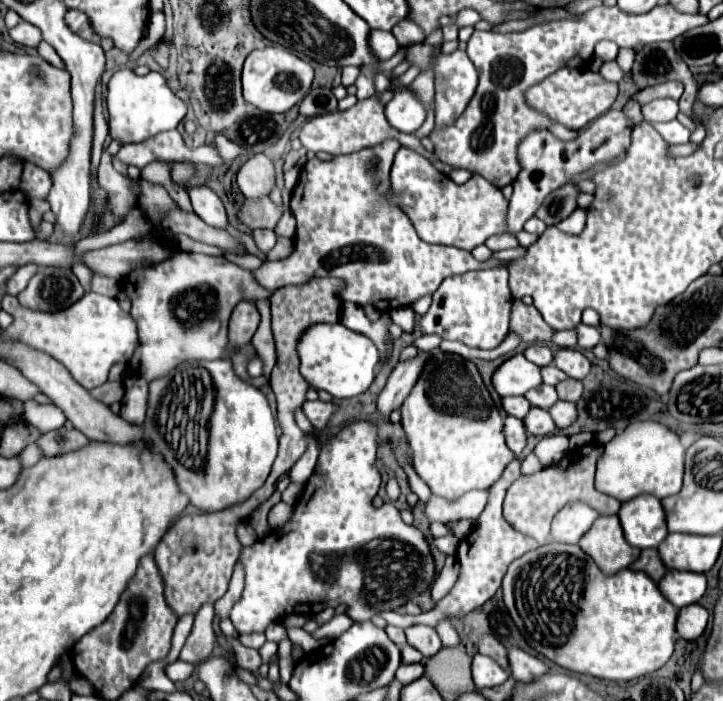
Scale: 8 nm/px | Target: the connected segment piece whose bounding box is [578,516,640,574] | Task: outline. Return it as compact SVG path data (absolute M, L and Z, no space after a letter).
M600 516L578 546L594 558L606 574L628 568L640 556L640 550L626 542L618 516Z

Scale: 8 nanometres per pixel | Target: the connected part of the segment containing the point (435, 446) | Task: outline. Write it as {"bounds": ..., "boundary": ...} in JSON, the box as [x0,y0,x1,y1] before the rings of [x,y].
{"bounds":[400,352,514,500],"boundary":[[[430,352],[420,378],[416,380],[414,388],[410,390],[408,398],[400,406],[402,412],[402,426],[412,450],[412,464],[418,476],[428,484],[432,494],[442,496],[446,500],[458,500],[470,490],[486,490],[494,484],[504,468],[514,460],[514,454],[506,446],[504,436],[504,418],[496,408],[488,388],[482,382],[482,376],[474,362],[458,358],[450,352]]]}

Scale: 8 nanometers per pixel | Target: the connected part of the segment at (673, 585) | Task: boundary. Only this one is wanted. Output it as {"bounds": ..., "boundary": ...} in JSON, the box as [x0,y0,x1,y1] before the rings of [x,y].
{"bounds":[658,570,706,606],"boundary":[[[668,570],[666,576],[658,584],[662,594],[676,606],[690,606],[696,604],[706,592],[706,576],[698,572],[680,572]]]}

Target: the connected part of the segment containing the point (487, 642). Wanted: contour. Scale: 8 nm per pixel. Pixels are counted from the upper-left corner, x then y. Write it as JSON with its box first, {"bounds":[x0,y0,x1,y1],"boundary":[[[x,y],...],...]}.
{"bounds":[478,634,508,668],"boundary":[[[482,634],[480,642],[478,642],[478,652],[486,654],[494,660],[498,660],[498,664],[502,664],[504,668],[508,668],[508,660],[506,660],[506,648],[502,646],[502,642],[498,638],[494,638],[492,634]]]}

